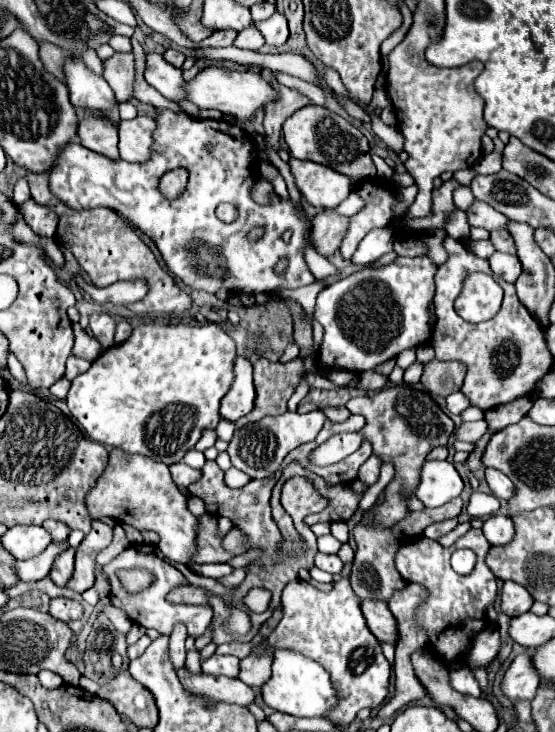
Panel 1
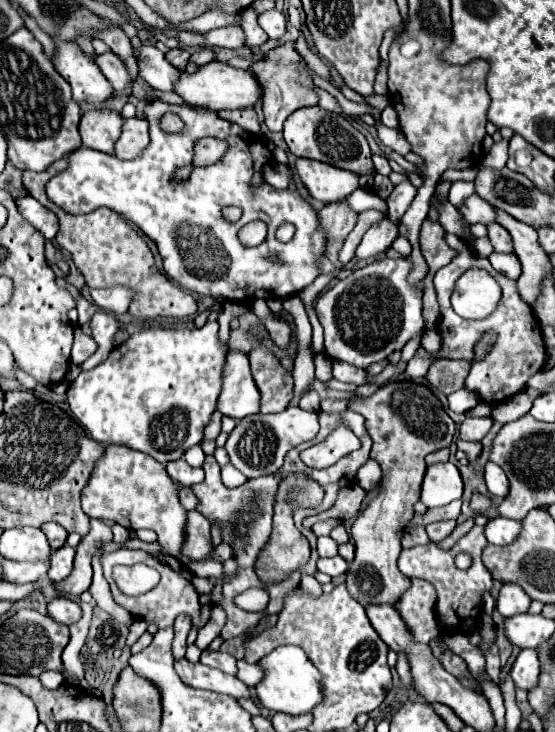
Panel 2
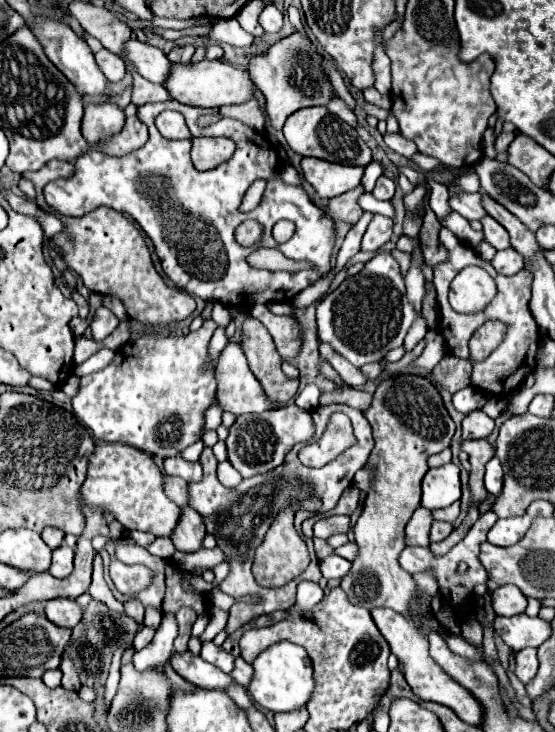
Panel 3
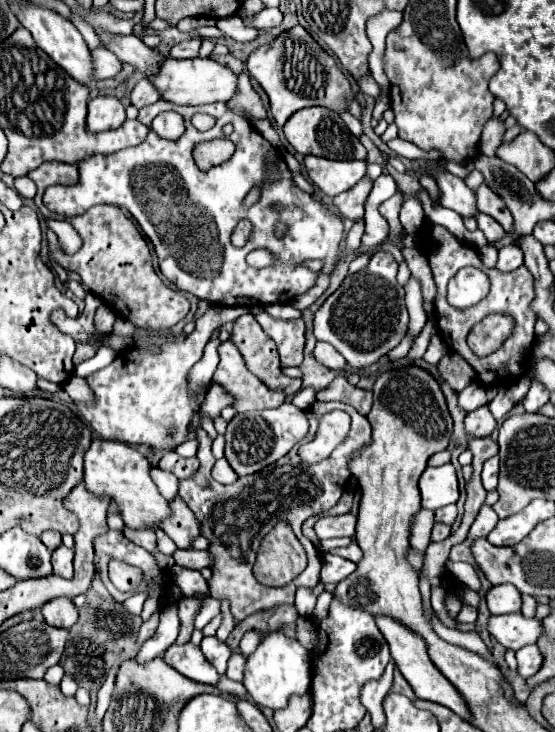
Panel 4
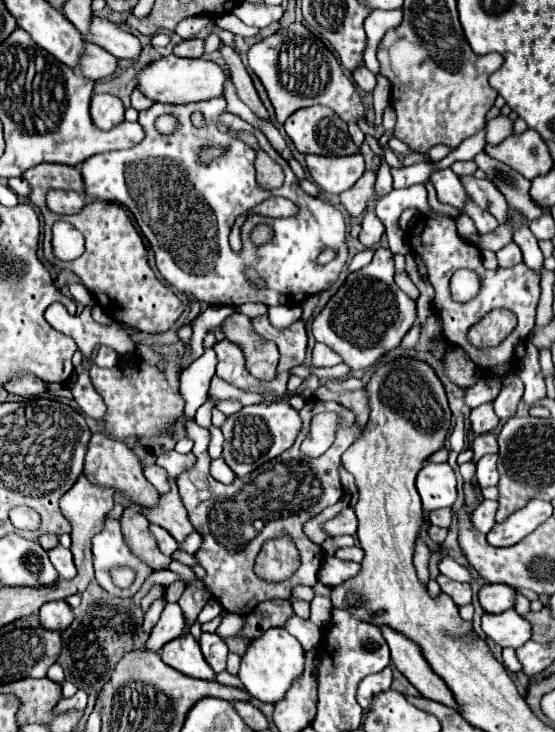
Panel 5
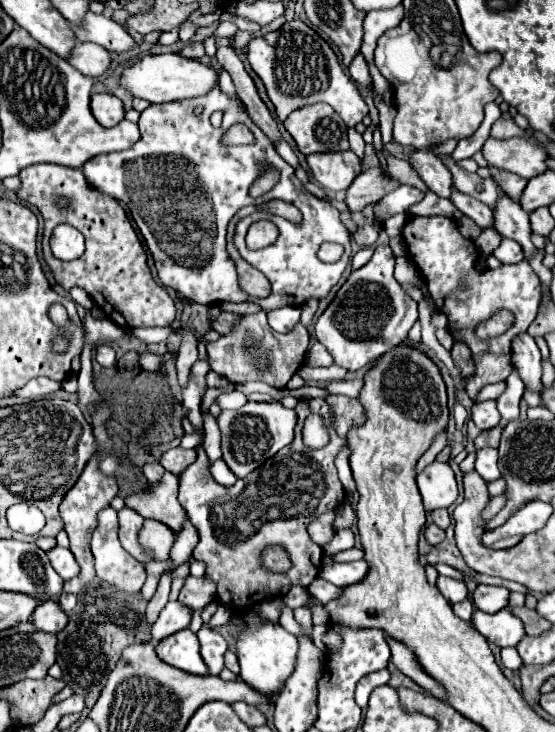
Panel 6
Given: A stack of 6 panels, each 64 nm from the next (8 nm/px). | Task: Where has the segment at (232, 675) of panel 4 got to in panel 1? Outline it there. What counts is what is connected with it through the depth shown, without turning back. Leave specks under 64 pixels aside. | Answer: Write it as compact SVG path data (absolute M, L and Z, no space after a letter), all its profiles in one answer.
M268 648L266 652L250 652L242 662L240 662L240 680L252 688L260 688L268 682L270 676L270 666L272 666L272 656L274 650Z

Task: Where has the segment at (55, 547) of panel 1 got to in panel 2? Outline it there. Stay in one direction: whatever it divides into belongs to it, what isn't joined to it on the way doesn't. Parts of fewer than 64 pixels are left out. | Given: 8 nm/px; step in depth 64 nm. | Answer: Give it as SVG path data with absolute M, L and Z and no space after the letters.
M4 560L4 576L8 582L14 584L24 584L24 582L36 582L42 576L46 576L50 564L40 560L40 562L12 562Z

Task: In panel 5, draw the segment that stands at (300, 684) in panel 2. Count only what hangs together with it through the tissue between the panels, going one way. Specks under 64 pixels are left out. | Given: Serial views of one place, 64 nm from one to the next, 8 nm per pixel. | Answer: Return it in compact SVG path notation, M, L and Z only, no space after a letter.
M270 628L248 646L246 654L242 656L238 678L252 698L264 704L278 704L280 700L284 700L288 688L292 688L292 684L300 678L300 672L304 672L304 654L304 648L292 634L288 634L284 628Z

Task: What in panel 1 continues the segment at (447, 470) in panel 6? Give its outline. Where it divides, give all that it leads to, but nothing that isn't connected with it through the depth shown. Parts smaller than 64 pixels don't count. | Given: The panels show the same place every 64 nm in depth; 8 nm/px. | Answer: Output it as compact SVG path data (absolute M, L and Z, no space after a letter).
M426 460L416 486L416 496L424 502L424 506L442 506L456 498L462 488L464 482L450 462Z

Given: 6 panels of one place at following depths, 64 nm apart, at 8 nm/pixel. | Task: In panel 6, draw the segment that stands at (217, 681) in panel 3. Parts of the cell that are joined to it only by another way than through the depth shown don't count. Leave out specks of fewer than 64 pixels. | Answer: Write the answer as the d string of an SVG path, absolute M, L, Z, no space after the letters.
M188 628L164 638L156 646L156 652L158 652L160 660L164 660L166 664L170 664L174 668L180 668L180 670L184 670L188 674L196 674L196 676L208 676L208 668L198 650L196 634L192 634Z

